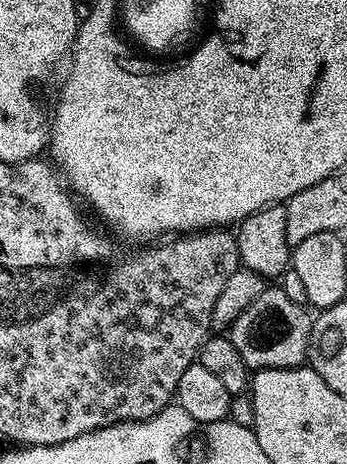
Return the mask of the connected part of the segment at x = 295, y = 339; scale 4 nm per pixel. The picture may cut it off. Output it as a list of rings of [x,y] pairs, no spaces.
[[[268,286],[261,293],[261,297],[257,297],[257,301],[253,301],[253,305],[249,305],[249,309],[241,313],[241,317],[237,317],[237,321],[229,328],[229,338],[233,341],[233,345],[237,345],[237,353],[241,353],[241,361],[245,361],[245,365],[252,372],[302,367],[308,362],[307,347],[311,343],[312,322],[312,312],[302,303],[289,301],[289,297],[285,297],[282,286]]]

